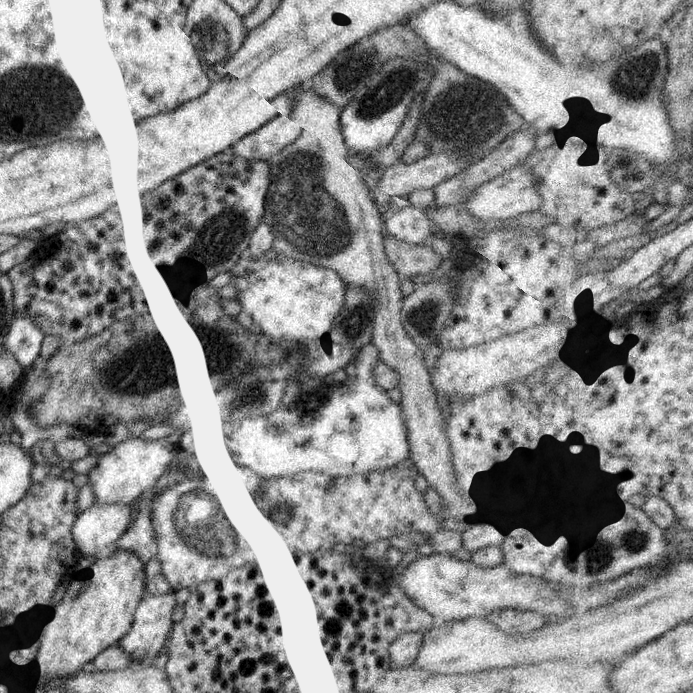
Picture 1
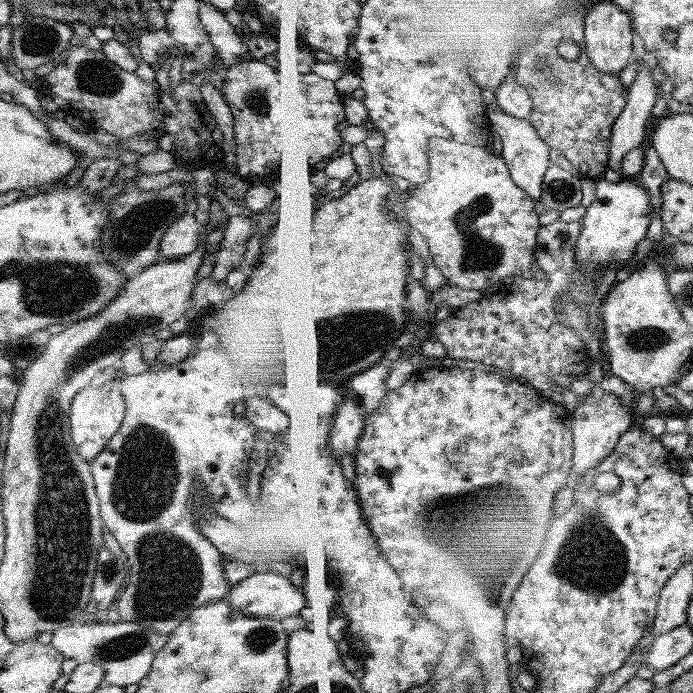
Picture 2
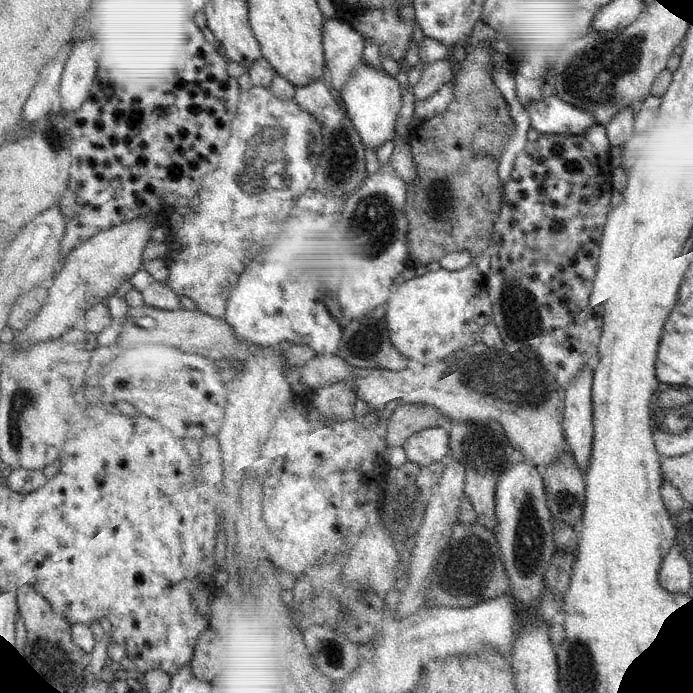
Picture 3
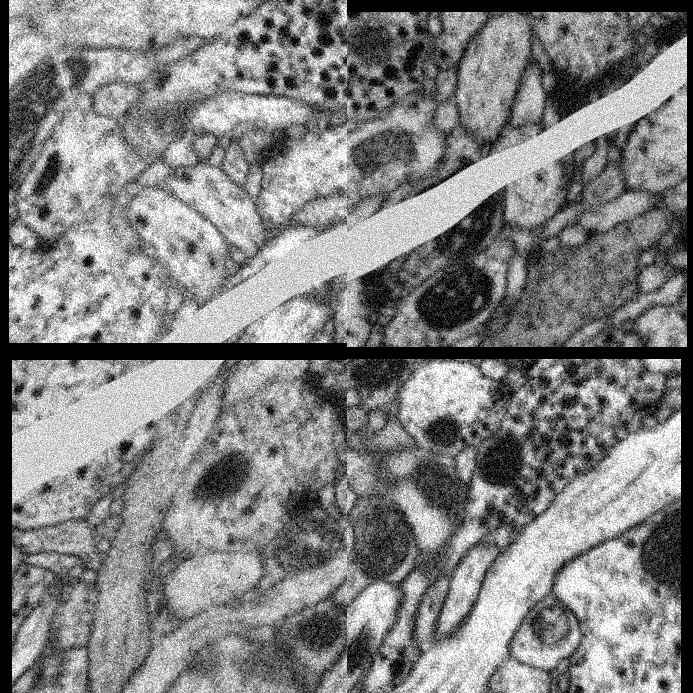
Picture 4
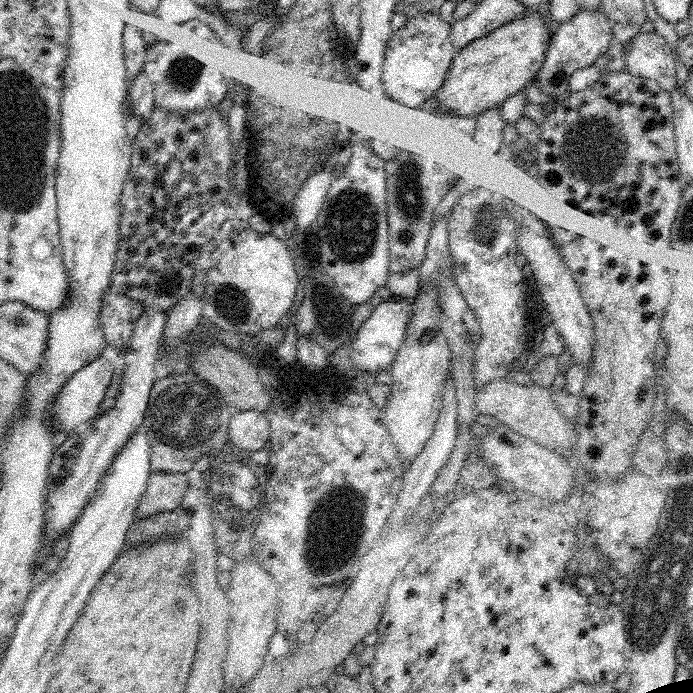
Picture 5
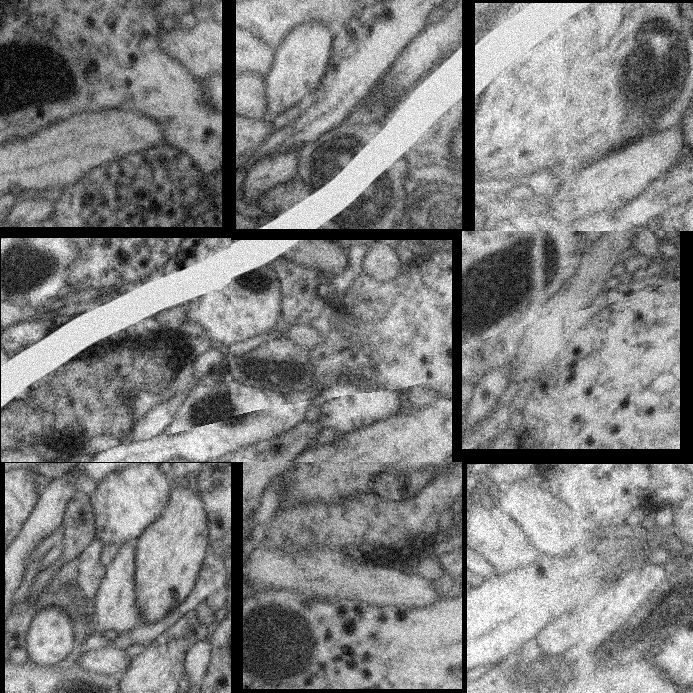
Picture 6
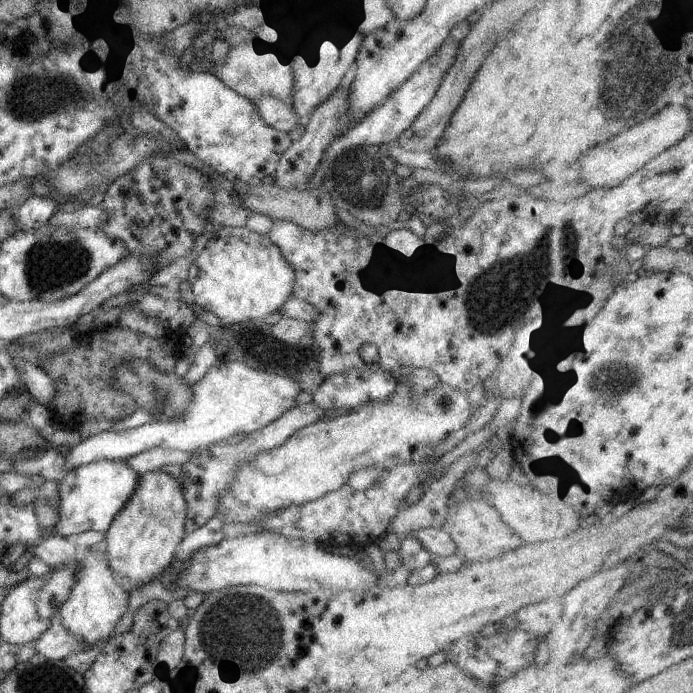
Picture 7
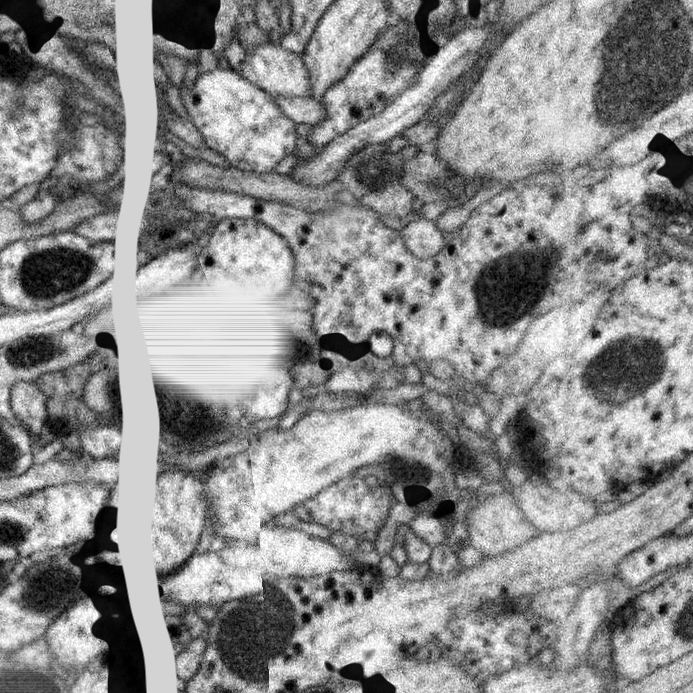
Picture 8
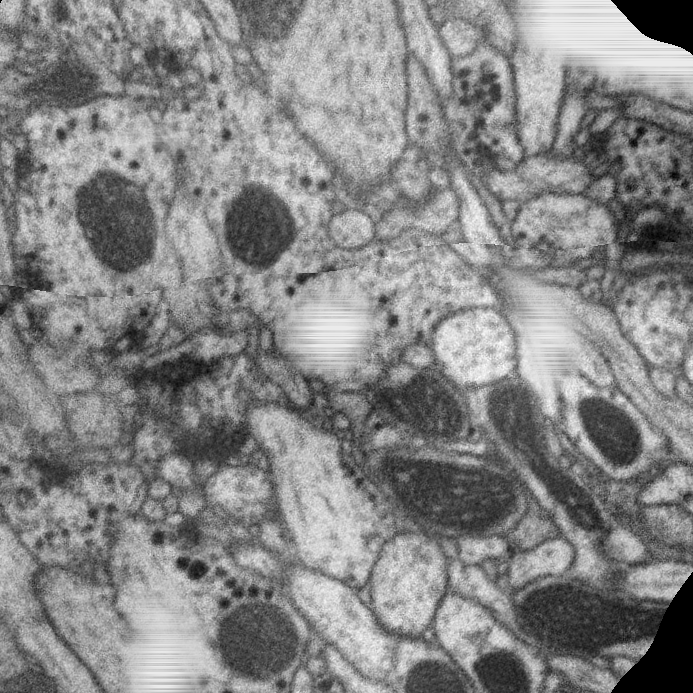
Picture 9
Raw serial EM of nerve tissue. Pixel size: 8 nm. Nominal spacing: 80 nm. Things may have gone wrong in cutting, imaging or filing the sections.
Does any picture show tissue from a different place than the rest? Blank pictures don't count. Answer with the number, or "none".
2

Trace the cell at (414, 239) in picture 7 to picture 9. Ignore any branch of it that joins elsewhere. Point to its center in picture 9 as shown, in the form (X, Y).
(354, 229)

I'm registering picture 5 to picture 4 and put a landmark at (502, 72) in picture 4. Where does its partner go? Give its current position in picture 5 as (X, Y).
(503, 42)

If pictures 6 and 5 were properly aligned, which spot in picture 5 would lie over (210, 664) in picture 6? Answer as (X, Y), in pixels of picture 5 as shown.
(593, 89)

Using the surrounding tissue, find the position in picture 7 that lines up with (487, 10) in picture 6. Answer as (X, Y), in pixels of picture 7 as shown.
(496, 19)

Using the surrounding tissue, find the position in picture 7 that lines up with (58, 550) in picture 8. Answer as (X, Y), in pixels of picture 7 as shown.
(72, 539)

